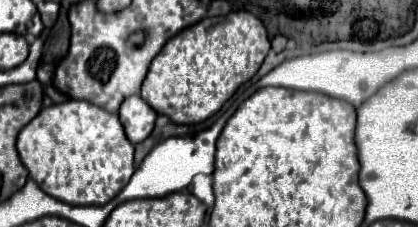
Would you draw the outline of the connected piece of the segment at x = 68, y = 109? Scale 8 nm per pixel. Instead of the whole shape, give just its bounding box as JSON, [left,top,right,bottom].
[16,99,134,205]

